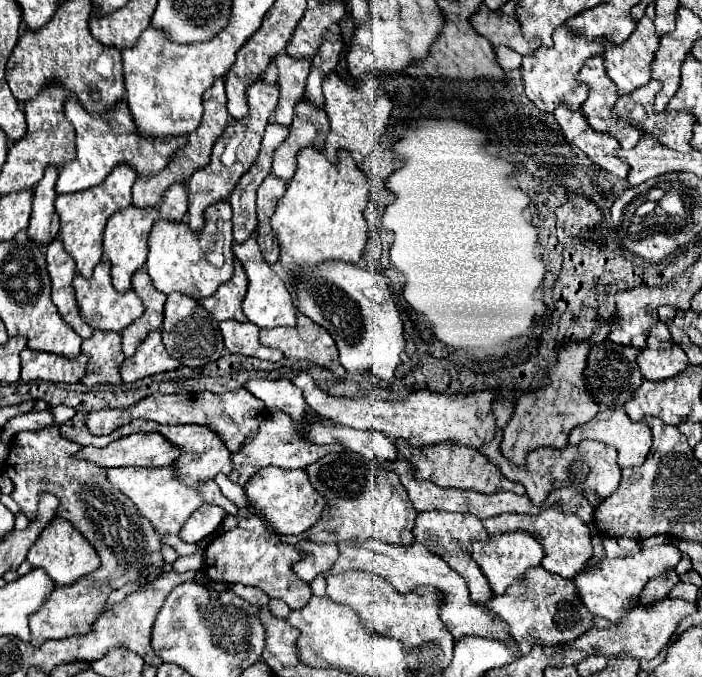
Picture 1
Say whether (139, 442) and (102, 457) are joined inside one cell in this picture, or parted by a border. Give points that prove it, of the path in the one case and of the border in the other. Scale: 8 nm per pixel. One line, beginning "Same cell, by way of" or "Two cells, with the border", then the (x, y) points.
Same cell, by way of (121, 461)

